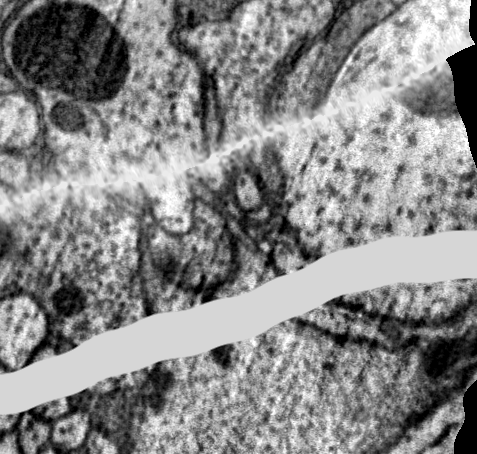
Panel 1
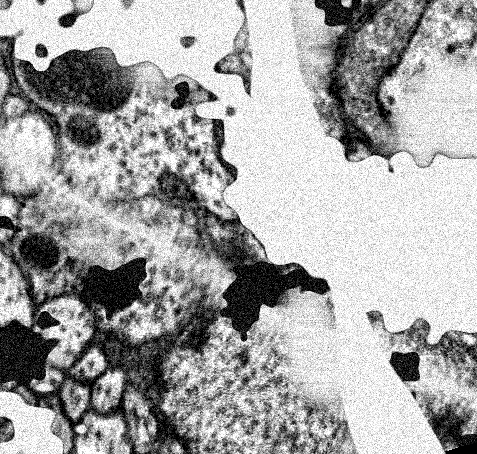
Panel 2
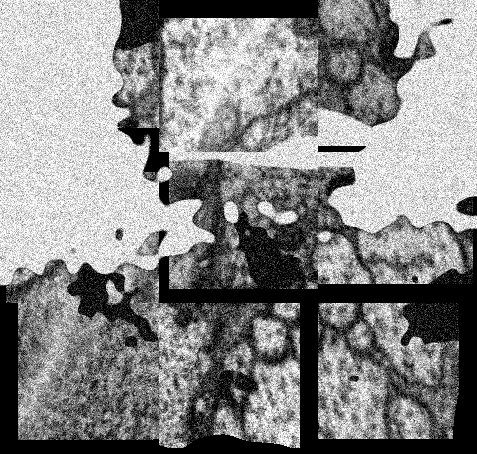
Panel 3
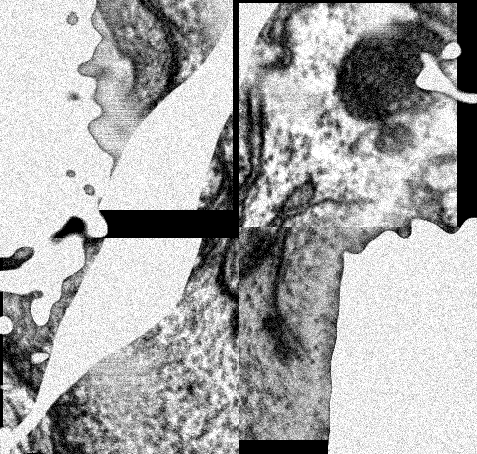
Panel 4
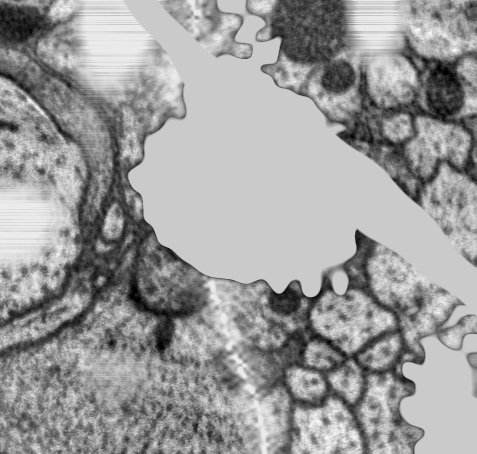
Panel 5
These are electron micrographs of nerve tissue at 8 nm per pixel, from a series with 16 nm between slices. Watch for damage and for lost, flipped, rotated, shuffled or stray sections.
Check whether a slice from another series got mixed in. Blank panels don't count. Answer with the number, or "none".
none

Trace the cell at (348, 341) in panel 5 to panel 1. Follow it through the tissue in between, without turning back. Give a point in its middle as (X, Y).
(16, 326)

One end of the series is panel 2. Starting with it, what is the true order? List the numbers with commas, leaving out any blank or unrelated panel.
2, 3, 4, 5, 1

